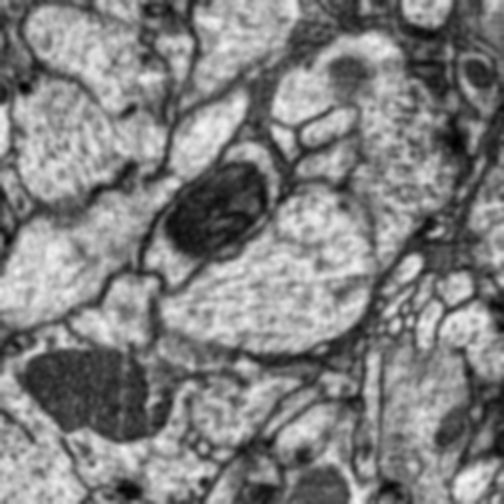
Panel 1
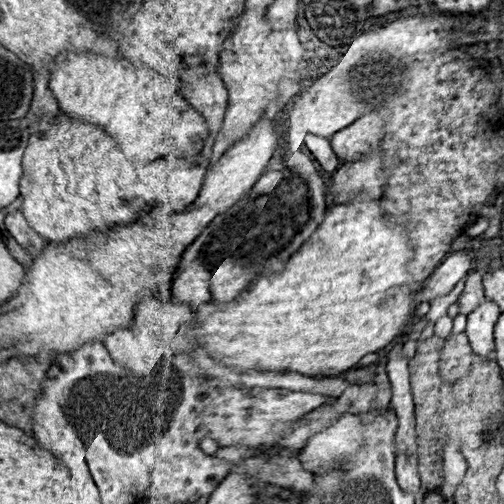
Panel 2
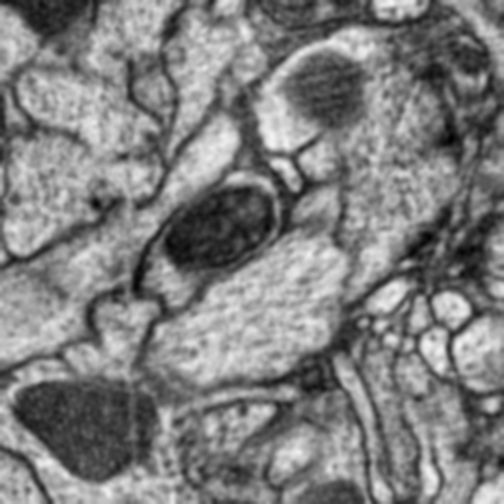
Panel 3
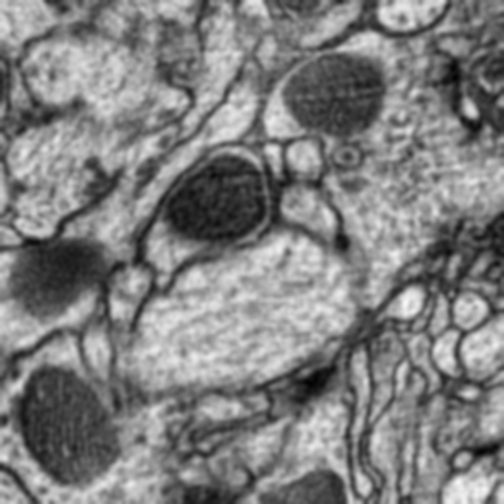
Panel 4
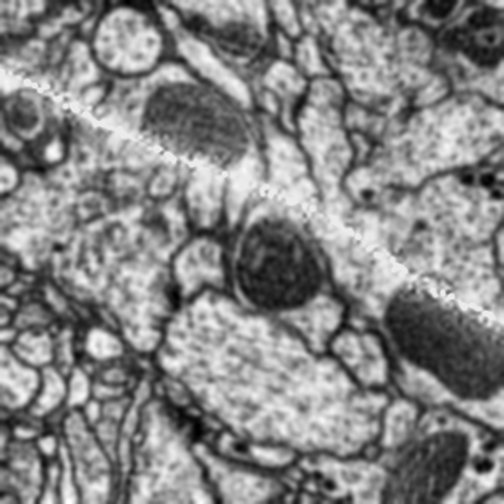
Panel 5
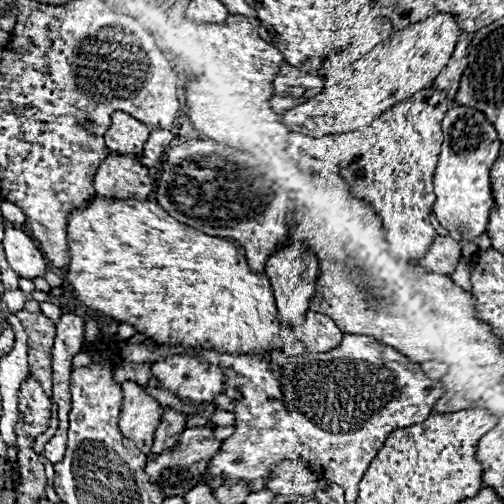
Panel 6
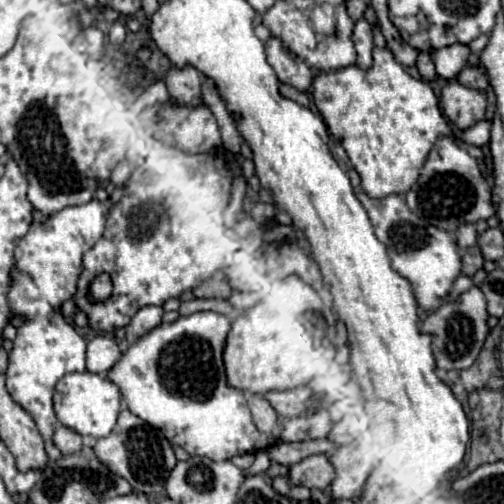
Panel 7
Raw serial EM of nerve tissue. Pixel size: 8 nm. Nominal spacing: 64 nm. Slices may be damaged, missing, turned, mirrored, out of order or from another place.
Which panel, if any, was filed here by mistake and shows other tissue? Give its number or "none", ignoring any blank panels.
7

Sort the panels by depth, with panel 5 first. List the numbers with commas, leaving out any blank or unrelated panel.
5, 4, 6, 3, 2, 1

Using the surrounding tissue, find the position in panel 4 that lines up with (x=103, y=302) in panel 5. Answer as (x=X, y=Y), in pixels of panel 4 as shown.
(x=407, y=263)

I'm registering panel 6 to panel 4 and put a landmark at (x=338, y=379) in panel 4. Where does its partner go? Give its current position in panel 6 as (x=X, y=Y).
(x=91, y=343)

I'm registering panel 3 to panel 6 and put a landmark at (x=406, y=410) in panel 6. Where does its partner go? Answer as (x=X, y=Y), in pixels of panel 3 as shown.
(x=7, y=430)

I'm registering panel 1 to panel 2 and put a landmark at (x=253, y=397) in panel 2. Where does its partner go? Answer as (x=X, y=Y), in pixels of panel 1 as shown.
(x=240, y=382)

